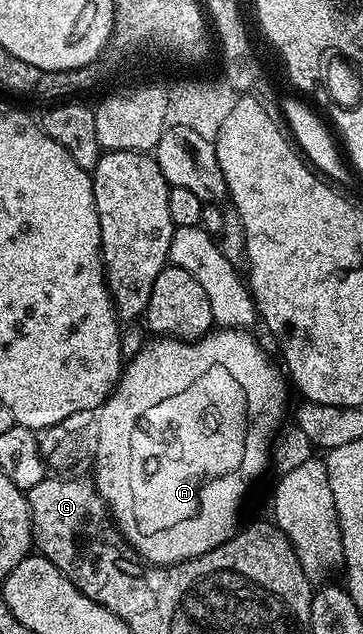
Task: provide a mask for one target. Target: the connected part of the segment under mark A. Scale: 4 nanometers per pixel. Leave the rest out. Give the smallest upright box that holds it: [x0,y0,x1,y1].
[92,327,288,566]

